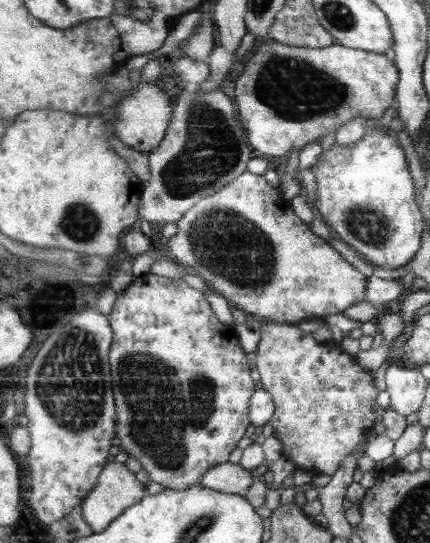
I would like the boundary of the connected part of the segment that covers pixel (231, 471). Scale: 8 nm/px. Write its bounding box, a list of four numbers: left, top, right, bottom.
[201,461,253,497]

